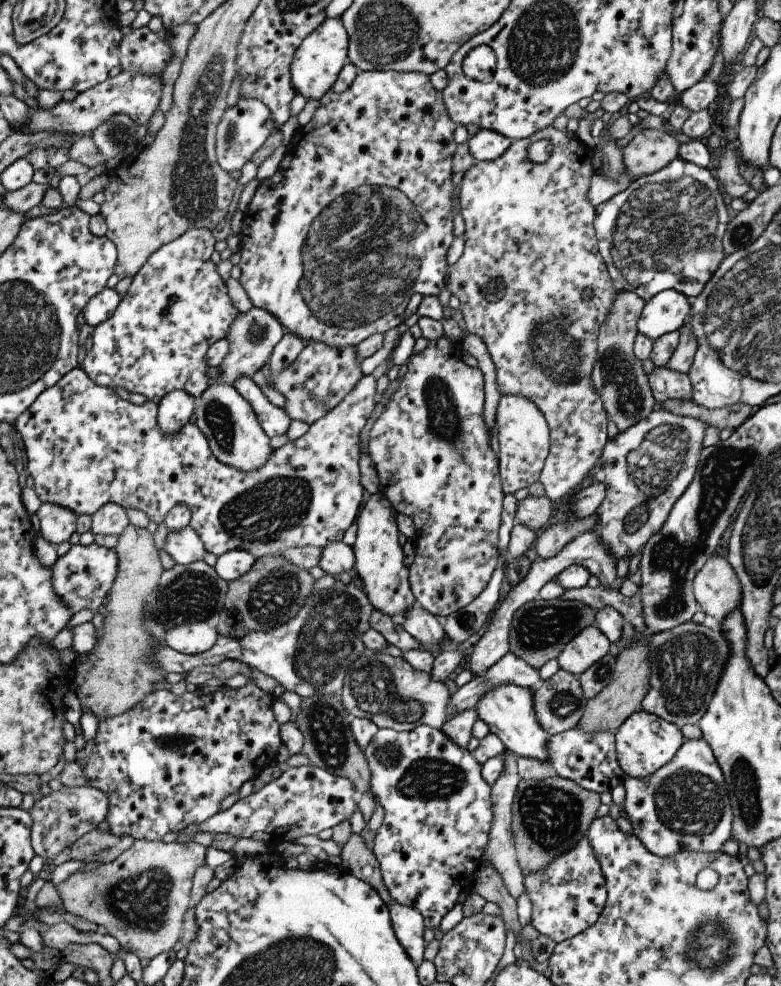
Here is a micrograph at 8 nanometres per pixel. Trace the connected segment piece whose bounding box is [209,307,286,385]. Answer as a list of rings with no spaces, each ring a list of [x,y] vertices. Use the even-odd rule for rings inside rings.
[[[253,307],[249,312],[241,314],[230,324],[230,330],[226,339],[230,342],[228,356],[220,364],[220,376],[216,380],[210,379],[209,385],[212,384],[230,384],[233,385],[236,378],[248,376],[252,378],[258,370],[261,370],[264,364],[269,362],[274,346],[282,340],[286,330],[280,324],[280,320],[270,314],[268,310]]]

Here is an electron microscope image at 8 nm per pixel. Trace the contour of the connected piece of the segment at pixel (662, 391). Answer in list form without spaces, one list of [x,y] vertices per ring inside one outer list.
[[[658,367],[648,375],[650,389],[655,401],[665,402],[669,399],[693,400],[693,385],[688,374]]]

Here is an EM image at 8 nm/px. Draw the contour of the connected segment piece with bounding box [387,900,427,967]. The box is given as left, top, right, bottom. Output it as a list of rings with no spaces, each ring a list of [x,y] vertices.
[[[392,900],[387,905],[390,912],[392,930],[404,952],[418,967],[424,959],[424,952],[427,947],[423,933],[425,931],[424,918],[414,908],[398,904]]]

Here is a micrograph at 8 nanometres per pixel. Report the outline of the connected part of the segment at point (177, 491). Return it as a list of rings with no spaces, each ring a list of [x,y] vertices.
[[[79,367],[68,372],[54,387],[44,390],[44,392],[38,396],[37,400],[34,400],[32,406],[30,406],[26,412],[22,412],[11,425],[13,430],[20,433],[24,441],[26,456],[28,458],[28,466],[26,466],[26,468],[28,472],[30,472],[30,476],[34,479],[32,488],[36,491],[42,503],[50,503],[68,508],[68,510],[72,510],[77,516],[84,514],[94,515],[104,504],[115,503],[120,504],[124,509],[132,508],[140,510],[150,518],[150,521],[157,524],[164,522],[166,514],[170,512],[172,507],[176,507],[178,504],[186,504],[188,508],[192,510],[189,526],[200,536],[200,540],[202,540],[208,553],[219,557],[222,554],[226,554],[226,552],[230,552],[230,550],[238,549],[252,554],[256,559],[260,559],[261,557],[283,555],[288,548],[312,546],[325,549],[326,546],[330,546],[332,542],[340,542],[346,530],[352,526],[352,523],[356,520],[356,516],[358,516],[362,496],[364,496],[364,488],[360,482],[361,474],[359,468],[359,458],[361,454],[360,433],[374,412],[376,385],[377,381],[374,376],[364,375],[352,392],[350,392],[334,410],[328,412],[328,414],[322,417],[317,423],[312,424],[310,430],[308,430],[304,436],[298,438],[298,440],[286,442],[281,448],[273,449],[272,455],[268,458],[268,462],[262,464],[262,468],[249,472],[236,470],[236,468],[232,468],[232,466],[228,466],[228,464],[222,464],[220,460],[217,460],[216,456],[212,454],[212,450],[209,448],[208,440],[206,440],[204,434],[200,432],[200,428],[198,428],[196,424],[188,422],[188,424],[186,424],[184,428],[180,428],[180,431],[176,432],[176,434],[166,436],[166,434],[160,430],[160,426],[157,422],[158,403],[155,401],[146,401],[144,404],[136,406],[136,404],[122,400],[122,398],[117,396],[114,389],[94,384],[94,382],[88,378],[86,372]]]

